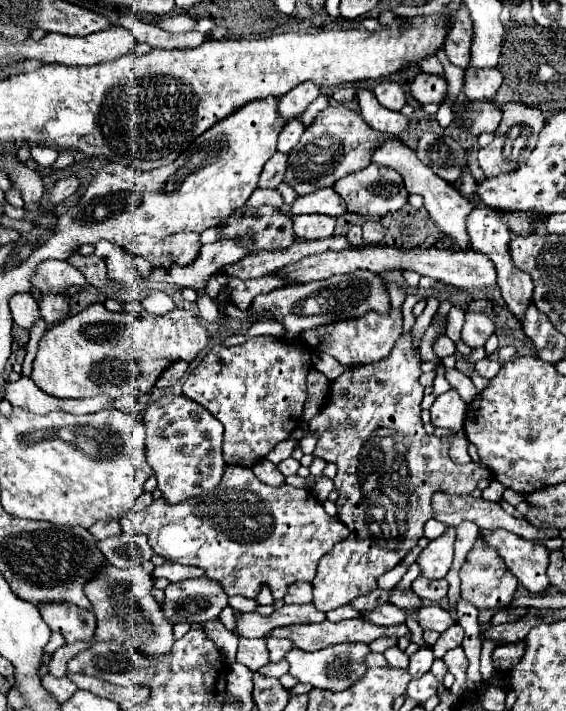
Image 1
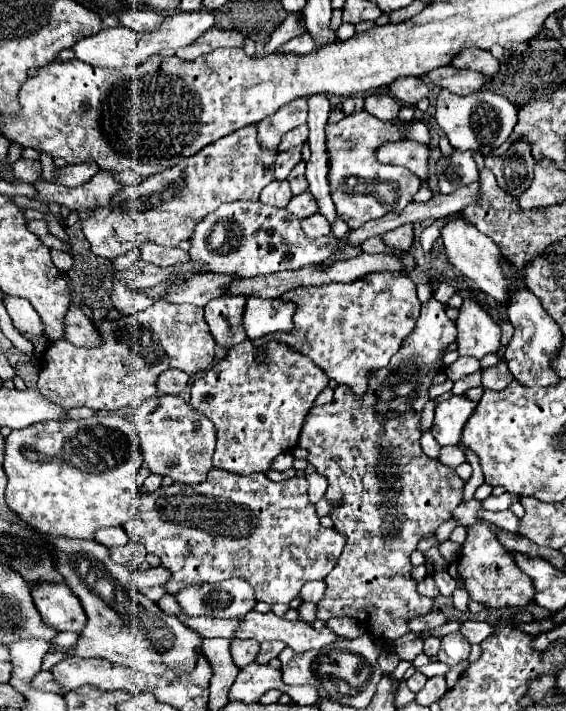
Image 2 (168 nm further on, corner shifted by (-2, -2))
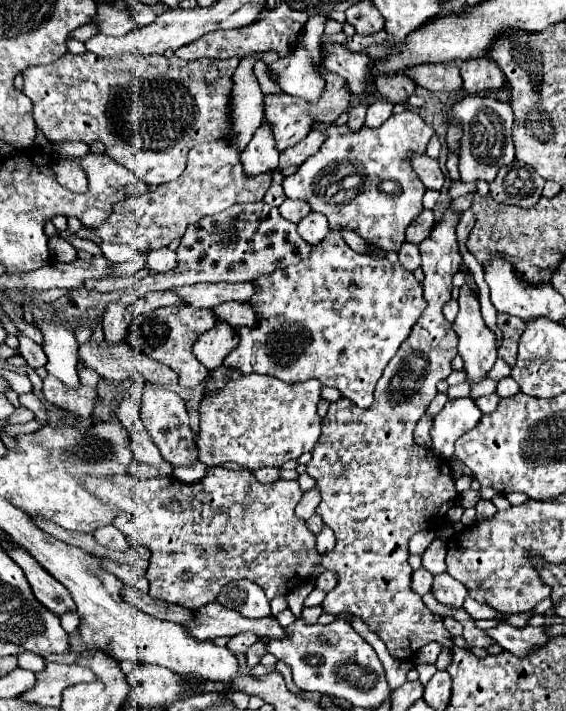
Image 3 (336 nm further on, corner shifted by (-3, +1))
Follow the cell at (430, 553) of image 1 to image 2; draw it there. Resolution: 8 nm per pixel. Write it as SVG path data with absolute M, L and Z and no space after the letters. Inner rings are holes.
M436 572L434 574L434 582L436 582L436 586L438 586L438 590L440 590L442 596L452 596L452 592L456 588L456 580L450 574Z

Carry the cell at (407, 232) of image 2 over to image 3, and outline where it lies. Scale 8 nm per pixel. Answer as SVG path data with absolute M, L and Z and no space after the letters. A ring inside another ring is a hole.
M421 211L415 221L405 229L405 239L411 243L421 243L433 229L433 211Z

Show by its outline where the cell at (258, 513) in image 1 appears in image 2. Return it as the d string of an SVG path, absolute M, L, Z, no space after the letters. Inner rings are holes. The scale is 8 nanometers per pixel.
M212 468L200 486L182 486L178 482L160 486L154 492L140 494L138 514L124 524L128 538L140 542L148 552L160 558L160 566L170 570L172 578L164 584L166 594L178 594L182 588L196 584L222 582L232 576L244 578L256 590L256 598L268 604L290 604L300 588L310 580L324 580L336 566L342 550L344 536L334 528L322 528L314 506L308 502L306 478L294 476L284 482L270 482L264 474L232 474Z

